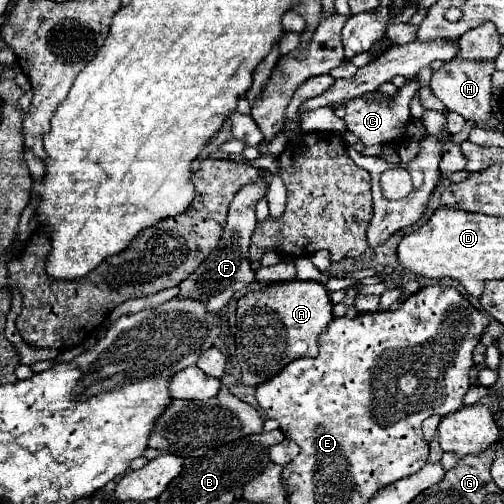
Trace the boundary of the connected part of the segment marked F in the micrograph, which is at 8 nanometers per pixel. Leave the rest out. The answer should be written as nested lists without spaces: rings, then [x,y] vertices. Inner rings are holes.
[[[260,175],[256,181],[244,185],[232,199],[228,207],[228,219],[220,237],[220,245],[202,261],[202,265],[180,283],[180,297],[206,297],[206,307],[212,313],[218,313],[226,307],[226,303],[232,299],[232,295],[246,285],[250,285],[256,279],[256,273],[252,271],[252,263],[248,259],[250,251],[250,239],[256,227],[256,203],[266,195],[266,181]]]

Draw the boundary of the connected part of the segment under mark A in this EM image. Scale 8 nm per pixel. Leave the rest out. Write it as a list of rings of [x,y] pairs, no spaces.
[[[288,281],[262,291],[246,293],[236,309],[236,359],[242,369],[242,381],[258,387],[278,375],[290,361],[318,355],[318,335],[334,319],[328,289],[316,281]]]

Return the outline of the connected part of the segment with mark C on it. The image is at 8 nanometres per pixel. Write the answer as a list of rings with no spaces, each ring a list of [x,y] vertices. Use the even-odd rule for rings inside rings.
[[[416,77],[416,79],[406,79],[406,83],[400,87],[400,93],[392,97],[378,99],[378,101],[356,97],[348,101],[344,107],[346,109],[346,117],[344,117],[346,129],[354,133],[362,145],[384,145],[384,143],[404,139],[406,127],[410,123],[410,103],[412,103],[412,97],[418,95],[418,91],[420,91],[420,81]]]

